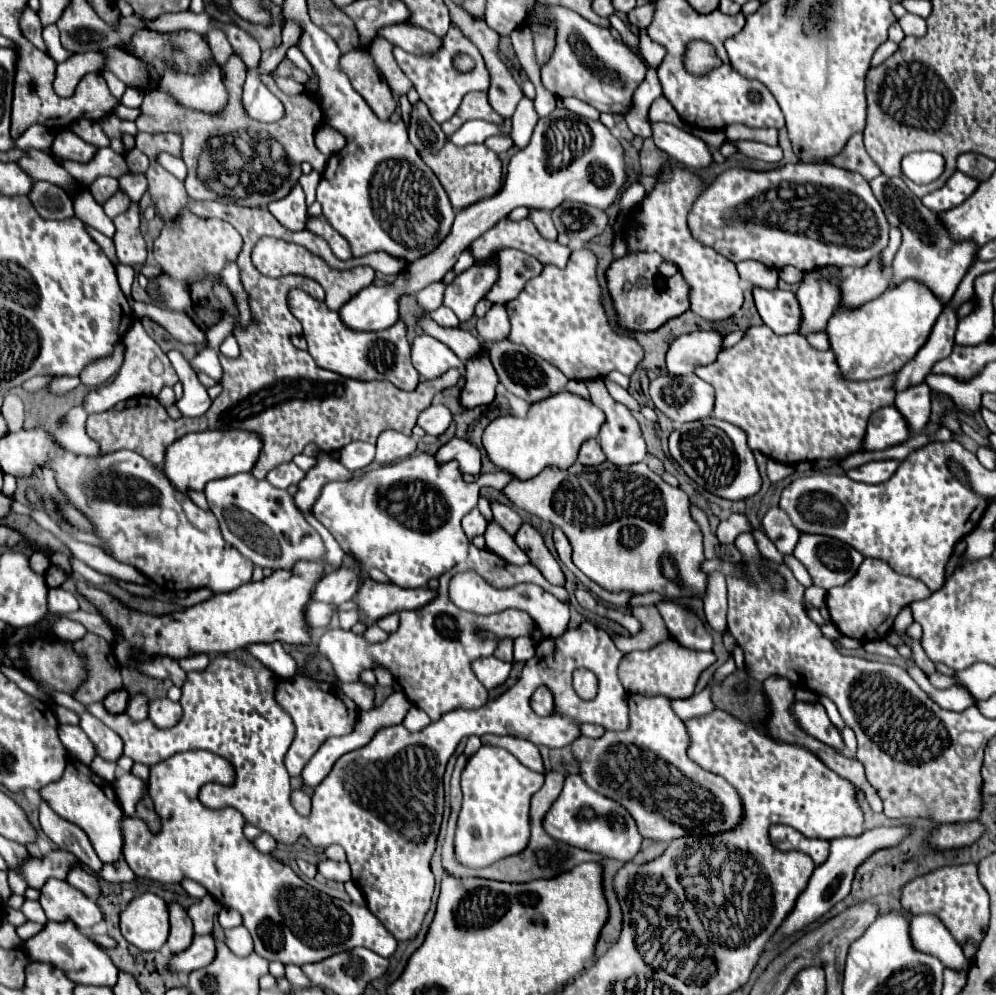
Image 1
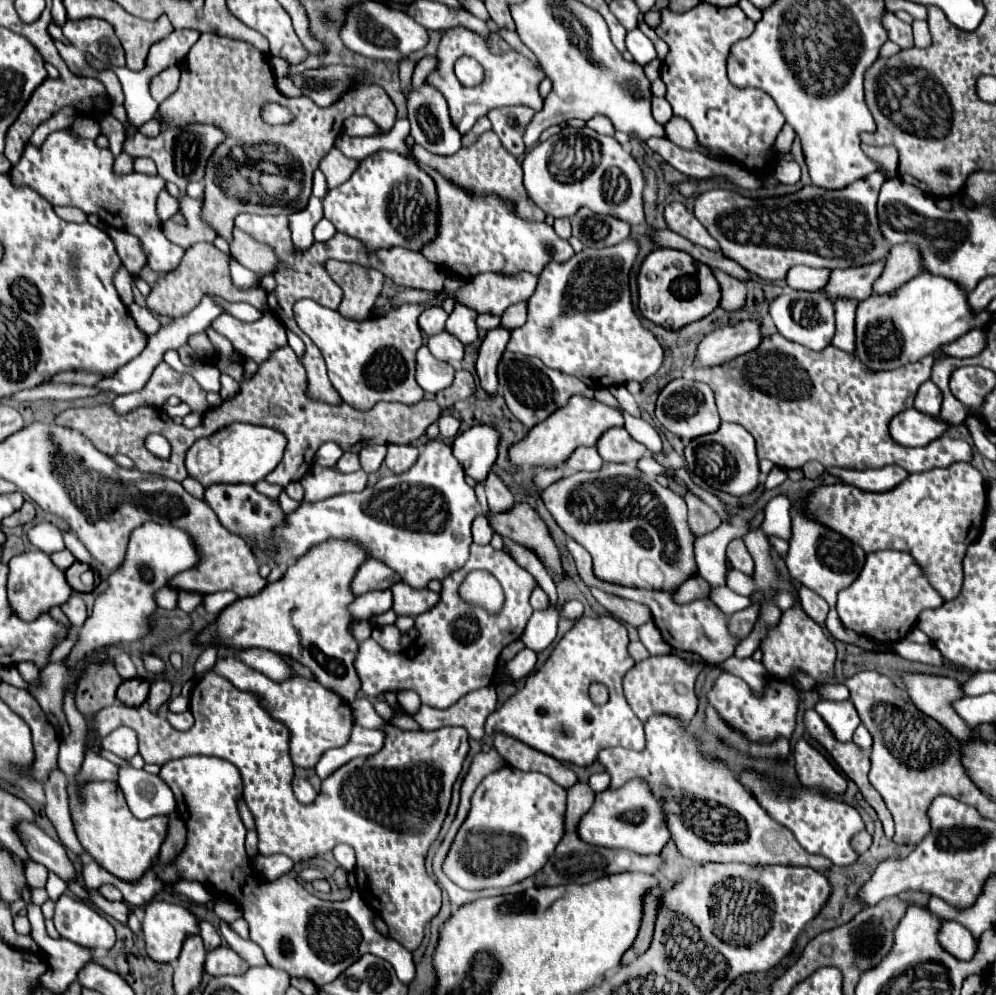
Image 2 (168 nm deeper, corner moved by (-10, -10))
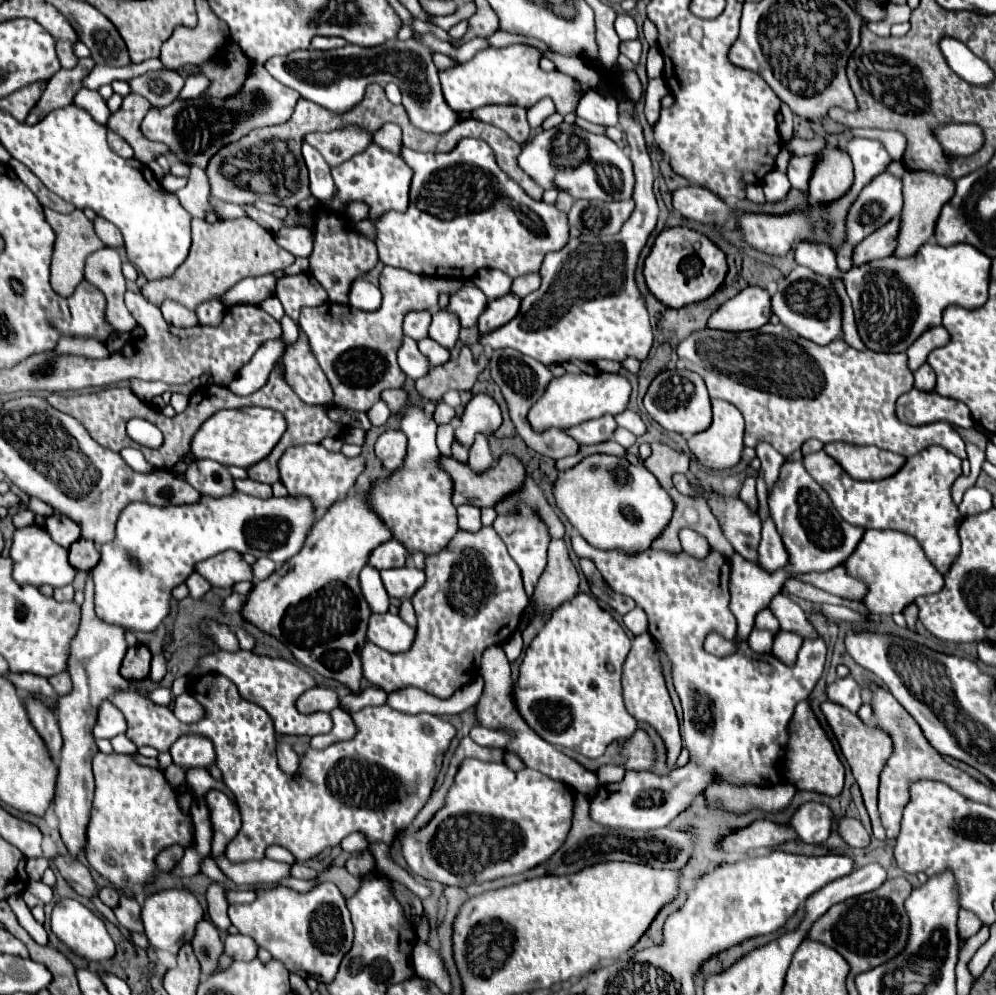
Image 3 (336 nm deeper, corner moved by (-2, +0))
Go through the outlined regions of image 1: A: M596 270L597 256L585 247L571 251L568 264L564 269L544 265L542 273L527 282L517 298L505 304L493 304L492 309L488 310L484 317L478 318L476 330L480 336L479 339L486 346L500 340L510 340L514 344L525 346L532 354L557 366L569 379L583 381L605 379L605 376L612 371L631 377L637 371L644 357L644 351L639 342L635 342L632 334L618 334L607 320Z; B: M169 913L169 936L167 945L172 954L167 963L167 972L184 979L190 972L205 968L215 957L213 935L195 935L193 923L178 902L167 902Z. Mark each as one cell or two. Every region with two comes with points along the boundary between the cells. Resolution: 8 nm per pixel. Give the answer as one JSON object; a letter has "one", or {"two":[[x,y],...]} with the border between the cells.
{"A":{"two":[[505,304],[510,324],[507,339]]},"B":{"two":[[195,935],[184,949],[172,953]]}}

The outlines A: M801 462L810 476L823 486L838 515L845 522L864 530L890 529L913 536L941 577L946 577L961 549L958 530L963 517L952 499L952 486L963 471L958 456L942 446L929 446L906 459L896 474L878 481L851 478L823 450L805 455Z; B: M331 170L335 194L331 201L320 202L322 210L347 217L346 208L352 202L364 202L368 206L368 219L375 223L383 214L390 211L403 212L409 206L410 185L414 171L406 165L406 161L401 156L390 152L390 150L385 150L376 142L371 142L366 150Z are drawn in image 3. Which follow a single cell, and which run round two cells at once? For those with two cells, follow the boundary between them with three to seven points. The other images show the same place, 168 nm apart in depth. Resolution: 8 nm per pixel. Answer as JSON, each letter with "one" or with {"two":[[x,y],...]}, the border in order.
{"A":"one","B":"one"}

